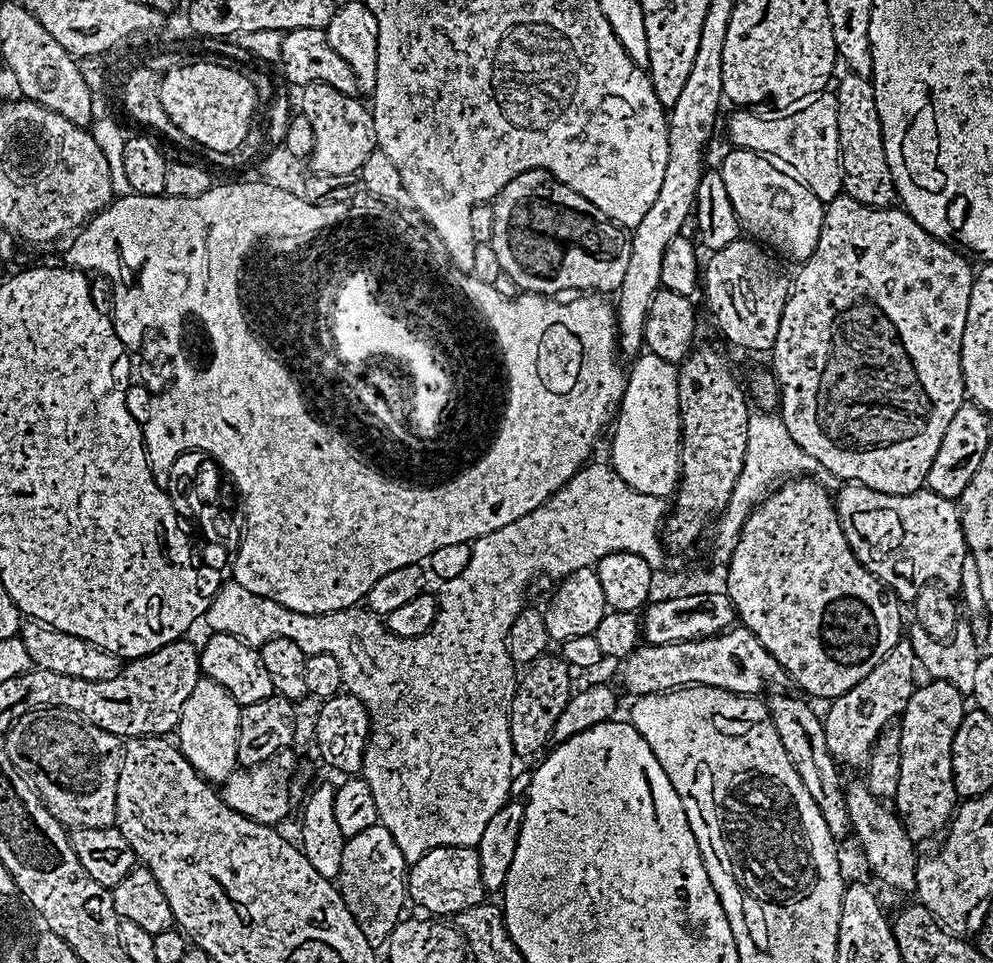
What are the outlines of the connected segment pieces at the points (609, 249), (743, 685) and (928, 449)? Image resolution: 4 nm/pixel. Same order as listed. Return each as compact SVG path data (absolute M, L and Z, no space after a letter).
M544 170L518 174L494 197L492 208L492 239L490 245L503 275L516 283L517 289L528 294L549 298L564 294L567 288L595 290L600 294L615 293L626 265L630 262L631 239L623 227L604 216L582 194L568 188L562 181Z
M733 626L717 636L707 636L701 640L673 644L641 643L619 664L616 676L632 698L657 696L659 692L697 684L736 692L740 696L756 696L763 690L764 684L780 684L786 680L784 667L771 656L766 646L762 646L762 642L758 642L755 634L743 626Z
M843 194L827 201L818 246L814 254L810 254L810 258L799 265L800 273L796 280L794 276L791 281L788 301L778 326L778 336L770 349L770 371L776 377L778 415L784 420L786 430L794 442L826 466L826 470L837 481L865 484L868 488L895 496L905 496L925 487L934 454L938 454L938 446L942 446L942 434L946 434L950 418L958 414L961 404L966 400L960 369L960 343L966 324L974 268L955 251L959 252L951 243L936 240L929 232L922 230L922 226L918 226L918 222L914 222L912 215L905 212L903 207L871 208Z

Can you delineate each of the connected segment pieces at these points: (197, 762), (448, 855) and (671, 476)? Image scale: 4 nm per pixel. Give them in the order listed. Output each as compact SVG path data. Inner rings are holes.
M207 678L198 681L194 690L190 690L190 698L186 698L186 706L182 706L180 722L174 729L180 753L190 762L197 776L213 785L223 785L230 774L237 771L236 747L240 710L241 705L236 703L225 688Z
M452 847L435 848L422 854L422 858L411 861L406 872L407 899L436 918L448 918L457 912L465 912L486 900L486 877L480 868L479 855L472 853L471 856L464 848Z
M645 351L643 354L635 357L631 361L632 369L629 367L626 372L624 382L624 397L621 398L618 411L614 416L614 424L616 420L616 433L612 436L612 460L610 466L622 478L622 482L626 482L634 490L638 490L647 496L658 496L668 498L676 491L676 485L680 482L680 411L678 410L678 382L676 381L677 365L666 362L662 358L658 358L658 354Z

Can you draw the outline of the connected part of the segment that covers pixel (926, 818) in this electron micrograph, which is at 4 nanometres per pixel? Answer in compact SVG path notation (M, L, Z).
M929 679L913 691L898 720L901 732L901 773L894 808L914 842L943 829L958 804L952 781L952 743L966 711L965 695L948 681Z

